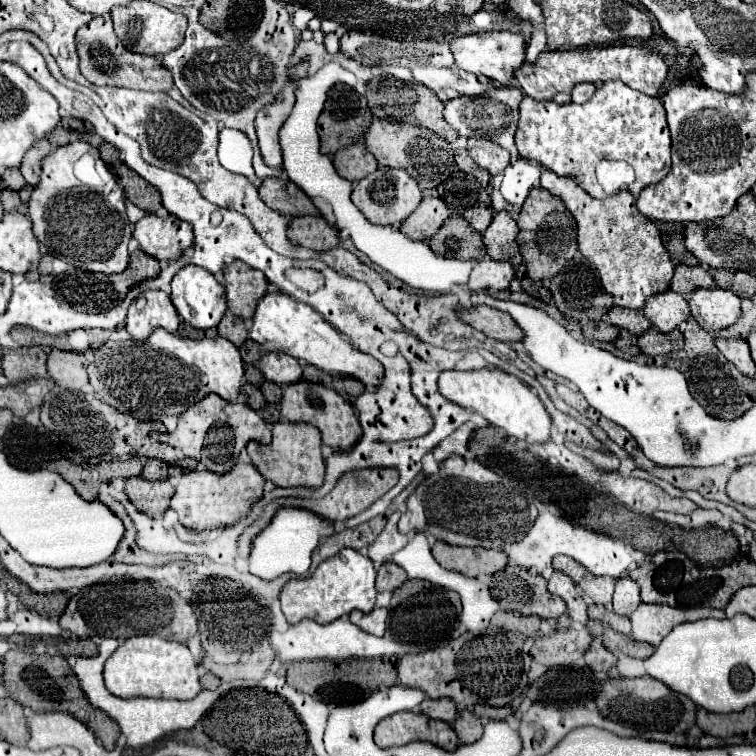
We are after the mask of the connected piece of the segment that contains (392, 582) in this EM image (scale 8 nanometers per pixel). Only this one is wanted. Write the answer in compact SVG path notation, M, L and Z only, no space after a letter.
M384 563L378 569L378 579L376 579L376 589L378 591L394 591L406 581L404 569L400 569L396 563Z

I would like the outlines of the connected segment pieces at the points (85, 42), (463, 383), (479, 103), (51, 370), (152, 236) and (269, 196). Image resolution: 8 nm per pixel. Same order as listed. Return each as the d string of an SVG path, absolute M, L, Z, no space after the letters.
M94 17L88 25L80 27L76 33L76 51L80 57L80 73L94 85L114 85L140 91L170 91L174 85L172 75L168 75L168 69L164 69L156 57L128 53L128 49L120 45L110 19Z
M480 369L480 371L444 371L438 381L440 393L470 411L480 413L490 421L490 425L502 429L508 437L522 439L528 443L546 443L550 439L552 419L544 409L542 401L534 391L530 391L520 379L500 371L500 369Z
M498 87L492 89L492 93L480 95L480 97L458 97L452 99L446 105L444 117L450 123L452 129L456 129L462 137L492 137L492 141L496 141L498 145L504 145L504 149L508 149L512 155L516 153L516 145L514 145L514 133L516 133L516 125L518 125L518 105L522 101L522 91L514 89L514 87Z
M52 349L48 355L48 375L68 391L80 391L88 383L88 359L84 353Z
M146 213L134 225L134 239L150 257L158 261L174 261L192 245L194 233L192 225L180 221L178 217L158 217L156 213Z
M268 177L262 181L260 185L260 197L262 201L282 213L282 215L290 215L290 217L304 217L304 215L314 215L314 217L322 217L320 209L312 203L312 199L298 189L292 181L284 181L284 179L274 179Z

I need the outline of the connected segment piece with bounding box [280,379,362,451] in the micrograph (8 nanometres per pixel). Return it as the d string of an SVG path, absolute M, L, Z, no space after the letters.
M298 381L296 385L282 387L282 403L280 403L280 413L286 421L290 423L310 423L320 429L324 445L332 449L342 449L348 451L356 441L362 437L362 427L358 423L358 417L354 413L352 403L348 403L344 397L340 397L336 391L326 389L318 383L308 383L308 381Z

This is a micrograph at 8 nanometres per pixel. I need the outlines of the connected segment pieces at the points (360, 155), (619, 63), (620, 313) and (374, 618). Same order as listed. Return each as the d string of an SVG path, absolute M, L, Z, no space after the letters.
M356 143L356 145L348 145L340 149L334 155L334 167L340 177L356 183L364 179L366 175L370 175L372 171L376 171L378 163L362 143Z
M628 45L574 49L574 51L556 51L556 53L544 51L536 65L524 63L516 71L516 81L520 81L524 93L534 99L552 99L556 93L570 93L578 83L584 81L596 83L608 79L620 79L628 87L656 97L666 77L668 77L668 65L658 53L646 47L628 47Z
M612 307L608 311L608 321L612 325L616 325L616 327L628 329L632 335L642 335L650 327L650 321L644 317L644 313L642 311L636 311L636 309Z
M354 609L350 613L350 621L354 625L358 625L360 629L364 629L370 635L382 637L386 631L386 617L388 617L388 609L374 609L372 613L360 613L358 609Z

